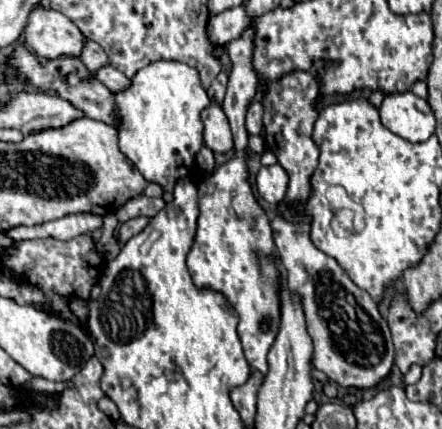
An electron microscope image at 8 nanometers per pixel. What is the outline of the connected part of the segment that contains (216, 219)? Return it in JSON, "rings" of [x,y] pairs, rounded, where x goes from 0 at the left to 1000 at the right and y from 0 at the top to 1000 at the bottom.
{"rings":[[[559,68],[550,86],[523,96],[514,105],[514,124],[523,138],[523,170],[514,221],[505,235],[505,259],[518,277],[532,361],[495,394],[486,394],[455,431],[450,431],[450,510],[446,543],[432,585],[423,590],[423,622],[437,646],[437,660],[450,674],[495,678],[518,711],[541,734],[536,776],[545,786],[554,832],[568,860],[604,869],[604,823],[622,800],[636,753],[636,674],[640,646],[631,622],[627,580],[613,548],[613,524],[600,487],[581,473],[559,399],[559,301],[554,301],[554,263],[563,235],[581,217],[581,175],[568,161],[568,114],[572,114],[572,77],[577,68]]]}

